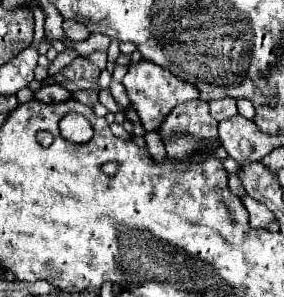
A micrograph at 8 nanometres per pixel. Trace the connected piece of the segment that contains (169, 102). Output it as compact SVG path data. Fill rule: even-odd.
M141 59L139 63L129 65L127 75L123 77L123 85L125 85L127 97L131 101L131 107L135 109L135 113L139 115L141 125L147 131L155 131L159 127L163 115L167 115L167 111L171 111L171 107L175 107L179 103L185 103L185 101L191 101L191 99L197 99L195 85L179 79L171 71L159 67L151 61L145 61L145 59Z

